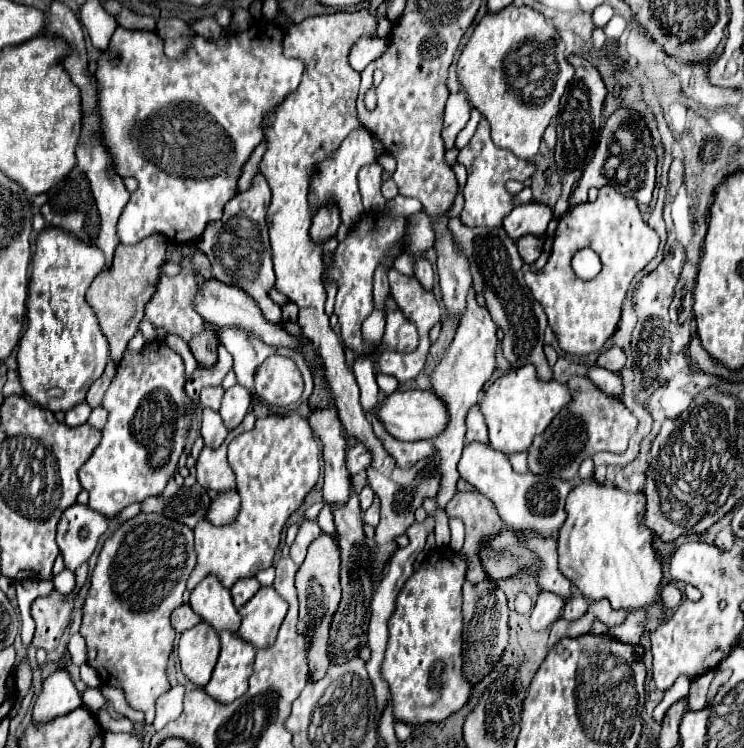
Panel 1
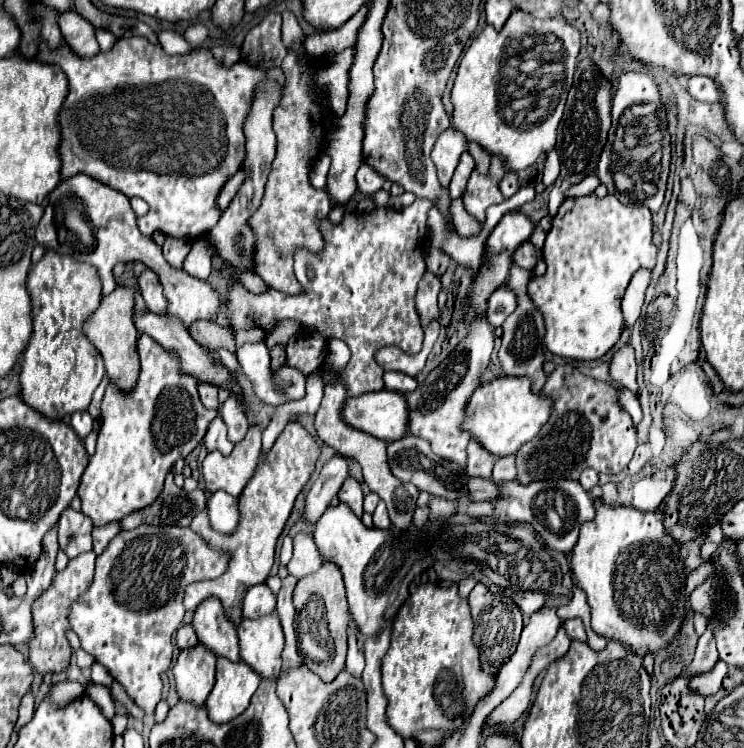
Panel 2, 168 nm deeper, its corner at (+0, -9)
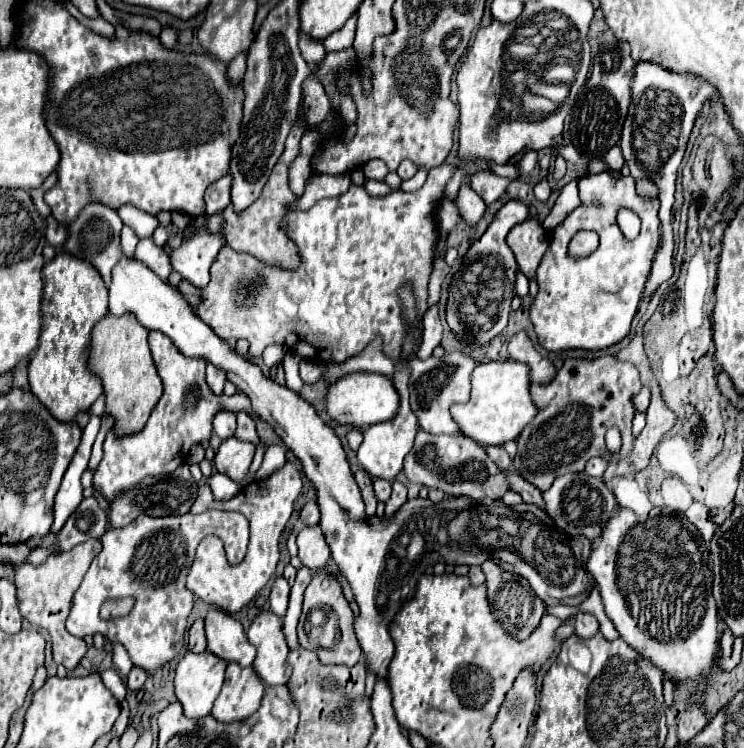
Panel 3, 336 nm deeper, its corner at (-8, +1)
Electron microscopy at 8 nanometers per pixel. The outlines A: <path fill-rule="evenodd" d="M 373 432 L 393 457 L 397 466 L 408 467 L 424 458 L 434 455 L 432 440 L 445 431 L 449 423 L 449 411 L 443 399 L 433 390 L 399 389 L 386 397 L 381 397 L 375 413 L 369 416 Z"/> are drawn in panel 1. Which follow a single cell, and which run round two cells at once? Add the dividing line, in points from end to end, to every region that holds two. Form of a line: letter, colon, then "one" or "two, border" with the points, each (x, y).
A: two, border (375, 412), (384, 428), (395, 437), (406, 441), (426, 439), (431, 442)

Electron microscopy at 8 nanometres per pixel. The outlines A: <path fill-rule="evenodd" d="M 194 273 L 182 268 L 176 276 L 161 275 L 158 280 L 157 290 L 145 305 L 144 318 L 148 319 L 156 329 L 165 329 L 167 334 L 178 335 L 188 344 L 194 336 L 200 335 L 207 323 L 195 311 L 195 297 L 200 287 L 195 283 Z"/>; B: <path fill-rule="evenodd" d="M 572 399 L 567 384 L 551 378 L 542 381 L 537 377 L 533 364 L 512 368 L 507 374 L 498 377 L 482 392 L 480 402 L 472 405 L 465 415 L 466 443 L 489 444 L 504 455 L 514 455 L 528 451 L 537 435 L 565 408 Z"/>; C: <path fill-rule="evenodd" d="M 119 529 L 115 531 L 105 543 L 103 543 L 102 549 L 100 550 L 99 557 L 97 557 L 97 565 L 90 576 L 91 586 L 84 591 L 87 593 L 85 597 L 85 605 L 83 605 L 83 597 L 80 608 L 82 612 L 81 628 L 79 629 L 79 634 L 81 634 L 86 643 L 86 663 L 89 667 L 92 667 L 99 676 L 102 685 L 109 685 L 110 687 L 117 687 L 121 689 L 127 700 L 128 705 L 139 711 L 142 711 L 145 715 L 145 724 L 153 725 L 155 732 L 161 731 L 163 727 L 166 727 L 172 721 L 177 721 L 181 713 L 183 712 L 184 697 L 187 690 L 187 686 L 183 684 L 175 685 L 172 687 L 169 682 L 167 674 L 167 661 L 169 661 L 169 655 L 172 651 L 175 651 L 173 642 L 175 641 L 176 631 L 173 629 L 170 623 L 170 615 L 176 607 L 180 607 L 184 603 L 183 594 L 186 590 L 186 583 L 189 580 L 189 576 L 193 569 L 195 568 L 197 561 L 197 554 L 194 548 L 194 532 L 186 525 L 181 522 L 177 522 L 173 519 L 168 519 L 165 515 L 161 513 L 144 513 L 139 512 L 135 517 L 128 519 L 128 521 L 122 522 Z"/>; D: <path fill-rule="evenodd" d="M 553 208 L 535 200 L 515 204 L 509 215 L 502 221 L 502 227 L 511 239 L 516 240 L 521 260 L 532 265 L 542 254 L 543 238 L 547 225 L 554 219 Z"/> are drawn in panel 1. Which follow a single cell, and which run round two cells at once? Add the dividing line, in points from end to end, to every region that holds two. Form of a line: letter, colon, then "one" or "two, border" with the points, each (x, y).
A: one
B: two, border (480, 402), (479, 410), (487, 427), (488, 443)
C: two, border (171, 687), (155, 702), (155, 713), (152, 723)
D: two, border (541, 237), (534, 234), (523, 234), (516, 240)

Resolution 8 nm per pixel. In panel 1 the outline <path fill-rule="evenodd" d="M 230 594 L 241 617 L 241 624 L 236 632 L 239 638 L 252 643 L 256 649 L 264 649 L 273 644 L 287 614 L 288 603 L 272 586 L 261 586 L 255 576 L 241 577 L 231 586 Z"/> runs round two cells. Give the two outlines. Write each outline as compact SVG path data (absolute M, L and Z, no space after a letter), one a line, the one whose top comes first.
M241 577L234 585L230 588L230 594L235 608L245 606L245 603L249 602L249 599L252 599L253 595L256 594L258 588L261 588L261 584L257 581L257 578L254 577Z
M262 586L239 608L241 624L236 633L256 649L269 647L275 642L287 611L288 603L277 591L272 586Z

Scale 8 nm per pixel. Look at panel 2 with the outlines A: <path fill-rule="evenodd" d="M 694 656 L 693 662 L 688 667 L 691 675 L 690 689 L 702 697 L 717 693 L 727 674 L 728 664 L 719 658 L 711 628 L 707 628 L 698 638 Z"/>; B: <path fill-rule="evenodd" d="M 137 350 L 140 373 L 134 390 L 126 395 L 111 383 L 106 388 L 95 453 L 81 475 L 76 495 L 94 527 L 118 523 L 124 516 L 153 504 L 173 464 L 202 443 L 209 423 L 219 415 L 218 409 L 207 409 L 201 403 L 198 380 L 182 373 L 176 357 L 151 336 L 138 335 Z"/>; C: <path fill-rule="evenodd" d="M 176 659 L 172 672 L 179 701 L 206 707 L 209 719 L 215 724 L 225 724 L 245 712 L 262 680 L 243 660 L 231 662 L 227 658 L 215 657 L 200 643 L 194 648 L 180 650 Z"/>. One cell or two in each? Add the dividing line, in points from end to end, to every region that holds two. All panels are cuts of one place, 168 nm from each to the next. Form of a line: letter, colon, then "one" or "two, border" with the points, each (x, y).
A: two, border (720, 659), (708, 671), (691, 676)
B: one
C: two, border (217, 657), (215, 662), (215, 681), (206, 697), (206, 706)

